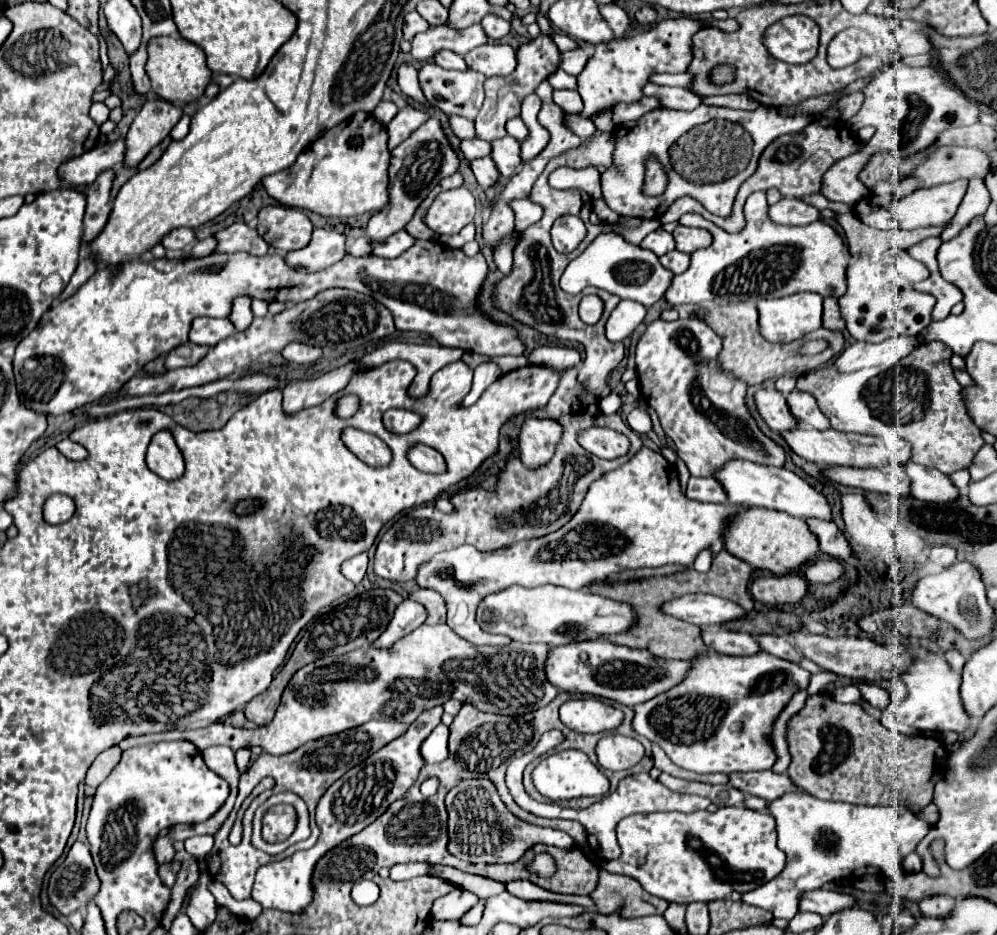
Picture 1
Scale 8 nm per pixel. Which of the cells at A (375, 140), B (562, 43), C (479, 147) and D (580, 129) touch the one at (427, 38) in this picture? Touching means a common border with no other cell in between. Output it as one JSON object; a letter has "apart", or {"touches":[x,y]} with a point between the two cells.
{"A":"apart","B":"apart","C":"apart","D":"apart"}

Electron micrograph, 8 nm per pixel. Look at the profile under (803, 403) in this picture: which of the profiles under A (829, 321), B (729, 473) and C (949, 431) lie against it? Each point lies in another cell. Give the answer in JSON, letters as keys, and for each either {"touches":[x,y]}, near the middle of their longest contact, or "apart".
{"A":"apart","B":"apart","C":{"touches":[817,404]}}

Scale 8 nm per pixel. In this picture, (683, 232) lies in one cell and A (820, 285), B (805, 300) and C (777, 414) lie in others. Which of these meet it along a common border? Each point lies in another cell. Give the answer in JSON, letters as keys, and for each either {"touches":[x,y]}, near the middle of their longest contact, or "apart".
{"A":{"touches":[704,229]},"B":"apart","C":"apart"}

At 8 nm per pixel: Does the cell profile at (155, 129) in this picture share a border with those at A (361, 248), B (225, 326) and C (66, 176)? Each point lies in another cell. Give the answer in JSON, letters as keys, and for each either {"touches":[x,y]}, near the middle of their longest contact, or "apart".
{"A":"apart","B":"apart","C":{"touches":[124,151]}}

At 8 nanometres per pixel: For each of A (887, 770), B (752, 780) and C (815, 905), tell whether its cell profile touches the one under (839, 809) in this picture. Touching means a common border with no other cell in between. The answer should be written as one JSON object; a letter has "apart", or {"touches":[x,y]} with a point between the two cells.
{"A":{"touches":[860,804]},"B":{"touches":[785,794]},"C":{"touches":[808,891]}}

